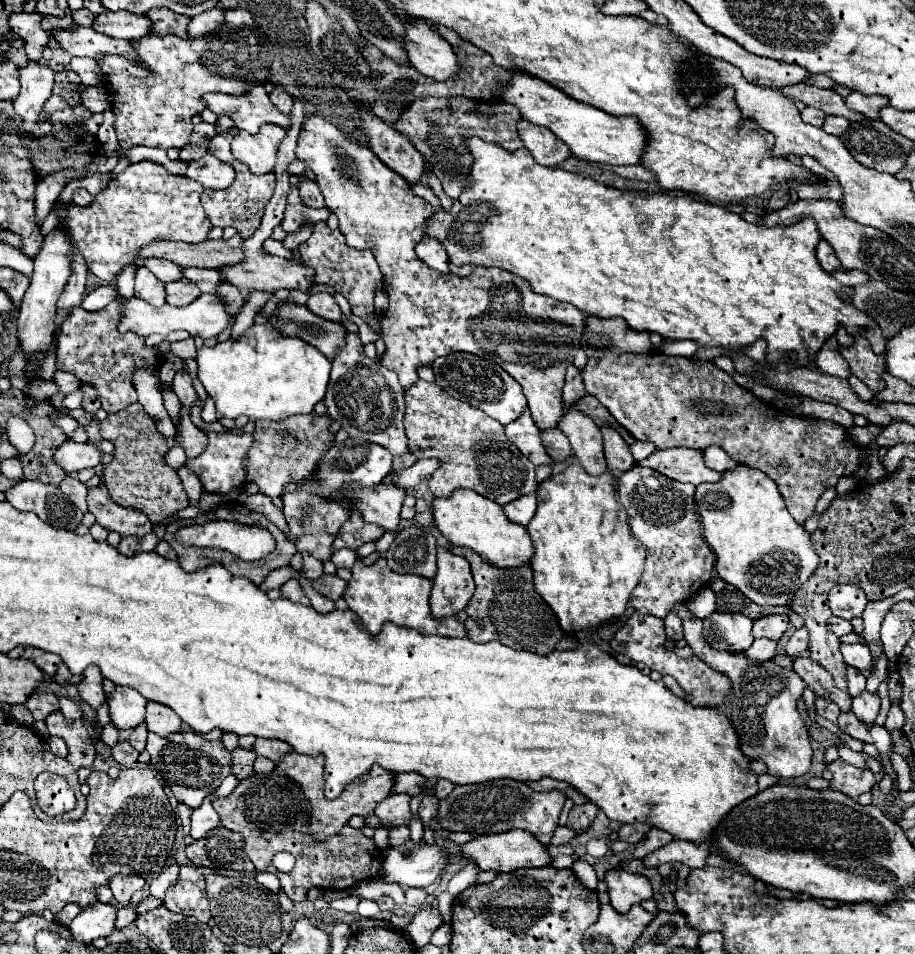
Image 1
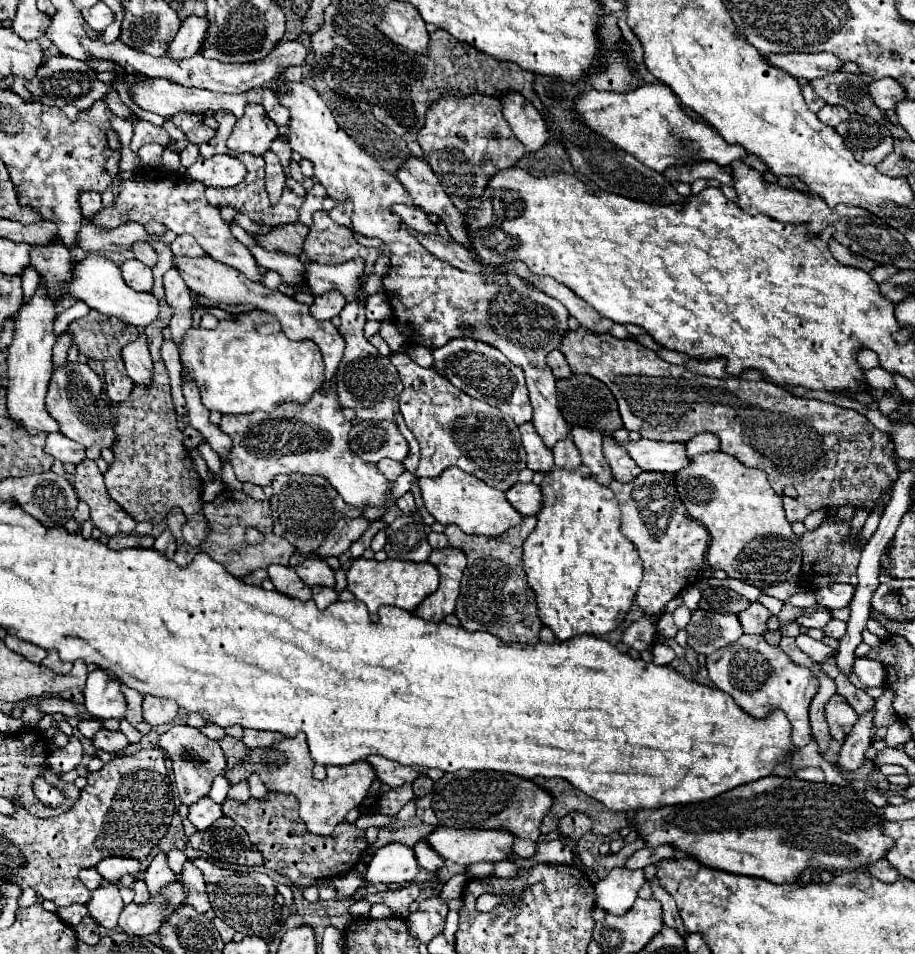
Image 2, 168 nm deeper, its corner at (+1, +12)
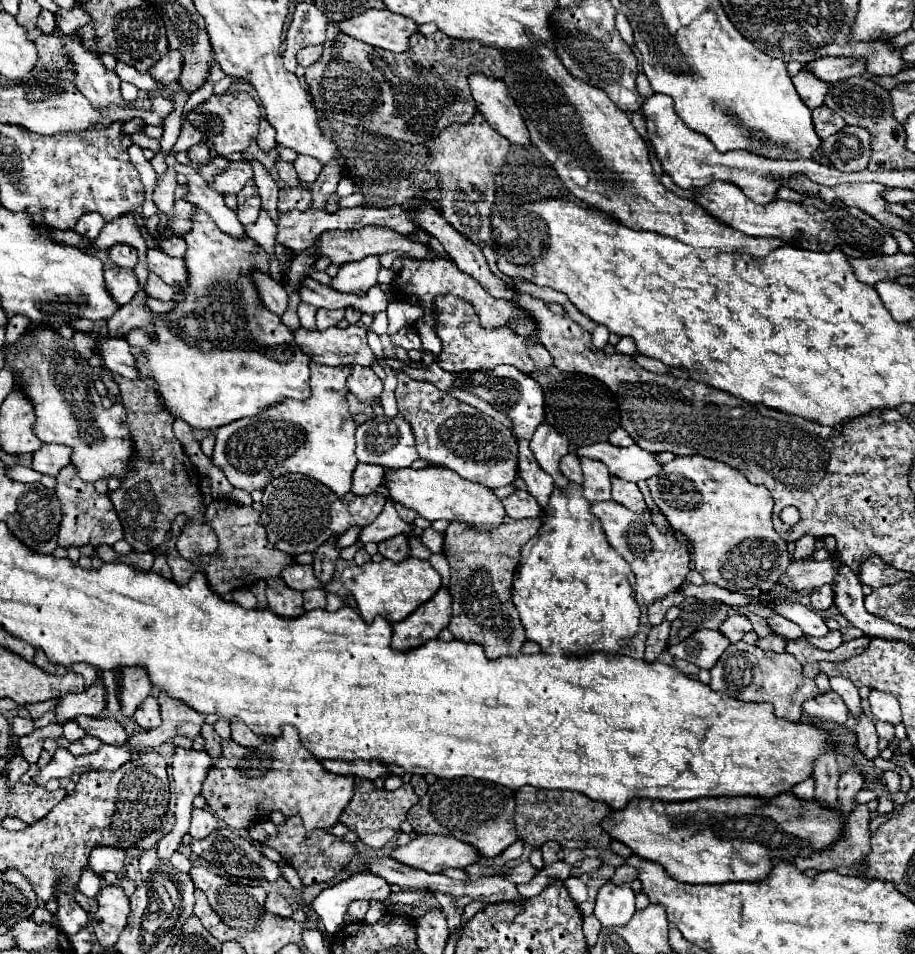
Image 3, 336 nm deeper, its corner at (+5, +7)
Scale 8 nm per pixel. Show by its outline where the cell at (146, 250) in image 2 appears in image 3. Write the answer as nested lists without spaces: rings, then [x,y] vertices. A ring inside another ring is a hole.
[[[118,243],[118,245],[110,247],[108,253],[110,253],[110,259],[112,259],[116,265],[120,265],[120,267],[134,269],[136,263],[138,263],[138,253],[136,253],[136,249],[130,247],[130,245]]]

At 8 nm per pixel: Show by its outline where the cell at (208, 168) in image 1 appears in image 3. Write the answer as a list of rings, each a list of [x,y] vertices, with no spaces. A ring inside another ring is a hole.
[[[238,161],[238,163],[230,163],[228,169],[214,175],[214,179],[210,183],[206,183],[206,185],[210,189],[222,193],[222,195],[226,195],[226,193],[238,195],[248,179],[252,179],[250,163],[248,161]]]

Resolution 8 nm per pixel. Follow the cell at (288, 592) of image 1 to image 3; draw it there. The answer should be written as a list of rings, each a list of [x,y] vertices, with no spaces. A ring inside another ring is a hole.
[[[282,577],[266,579],[266,599],[268,607],[280,617],[298,617],[304,613],[302,593],[290,589]]]

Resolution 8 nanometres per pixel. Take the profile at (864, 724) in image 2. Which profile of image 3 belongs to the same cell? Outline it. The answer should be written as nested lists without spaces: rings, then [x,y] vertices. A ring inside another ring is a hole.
[[[848,769],[846,773],[840,775],[838,781],[838,801],[842,803],[840,809],[844,815],[850,815],[850,811],[854,809],[854,795],[864,787],[864,777],[858,769]]]

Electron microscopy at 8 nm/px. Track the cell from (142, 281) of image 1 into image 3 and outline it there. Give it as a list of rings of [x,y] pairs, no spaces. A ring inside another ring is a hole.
[[[112,267],[112,269],[106,269],[104,277],[106,277],[106,287],[110,289],[110,295],[120,305],[126,305],[138,293],[138,289],[140,289],[136,273],[132,269]]]

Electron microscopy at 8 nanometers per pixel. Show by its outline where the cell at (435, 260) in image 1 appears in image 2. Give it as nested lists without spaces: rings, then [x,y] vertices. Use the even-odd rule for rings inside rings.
[[[398,204],[394,208],[394,212],[402,218],[404,224],[412,226],[414,230],[418,230],[422,234],[436,234],[436,226],[428,220],[428,214],[426,212],[418,210],[414,206],[404,206],[404,204]]]

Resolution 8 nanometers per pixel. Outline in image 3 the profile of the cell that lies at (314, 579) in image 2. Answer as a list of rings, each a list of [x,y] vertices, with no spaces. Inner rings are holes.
[[[292,563],[282,571],[282,579],[290,589],[296,591],[306,591],[306,589],[318,589],[324,587],[316,577],[314,577],[314,569],[312,565],[298,565]]]

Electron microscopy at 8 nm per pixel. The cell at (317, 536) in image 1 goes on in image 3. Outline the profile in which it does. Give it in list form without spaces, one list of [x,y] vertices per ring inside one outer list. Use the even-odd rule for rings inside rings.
[[[282,475],[270,481],[270,485],[266,485],[264,489],[264,497],[262,497],[262,525],[268,533],[268,541],[288,553],[288,555],[300,555],[300,553],[314,553],[318,545],[322,545],[328,537],[332,535],[342,535],[344,531],[348,531],[354,523],[362,523],[368,525],[370,521],[374,521],[376,509],[380,513],[380,501],[370,501],[362,497],[362,509],[360,501],[356,499],[356,495],[348,495],[346,499],[338,499],[334,495],[334,491],[330,491],[326,485],[306,477],[306,475]]]

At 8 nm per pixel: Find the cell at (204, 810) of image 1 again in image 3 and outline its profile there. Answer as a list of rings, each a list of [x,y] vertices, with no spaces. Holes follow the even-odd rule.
[[[194,809],[192,811],[192,823],[190,823],[190,835],[194,839],[204,839],[218,827],[218,819],[208,809]]]

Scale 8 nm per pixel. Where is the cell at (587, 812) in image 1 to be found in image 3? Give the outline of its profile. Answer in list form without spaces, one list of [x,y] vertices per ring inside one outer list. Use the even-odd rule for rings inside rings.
[[[546,841],[546,845],[542,845],[540,849],[544,853],[544,865],[550,865],[554,861],[564,859],[564,851],[562,851],[562,847],[560,847],[558,841]]]

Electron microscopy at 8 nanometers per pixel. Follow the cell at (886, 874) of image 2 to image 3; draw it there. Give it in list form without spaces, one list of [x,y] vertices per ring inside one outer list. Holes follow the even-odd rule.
[[[856,805],[854,813],[850,813],[844,837],[830,849],[822,853],[814,853],[814,857],[798,859],[794,865],[800,871],[816,869],[816,871],[834,871],[838,867],[856,867],[866,863],[866,855],[870,853],[870,811],[866,805]]]

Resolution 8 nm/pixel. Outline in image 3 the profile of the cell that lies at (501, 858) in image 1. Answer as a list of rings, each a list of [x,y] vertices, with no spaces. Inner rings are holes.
[[[418,835],[406,847],[396,847],[392,857],[408,867],[428,873],[442,873],[444,869],[466,869],[478,863],[480,853],[468,843],[462,843],[450,835]]]

